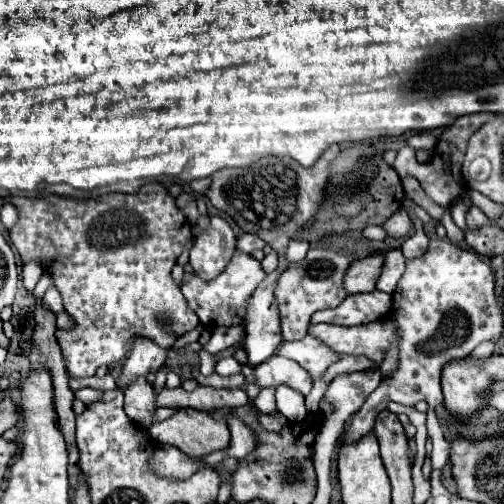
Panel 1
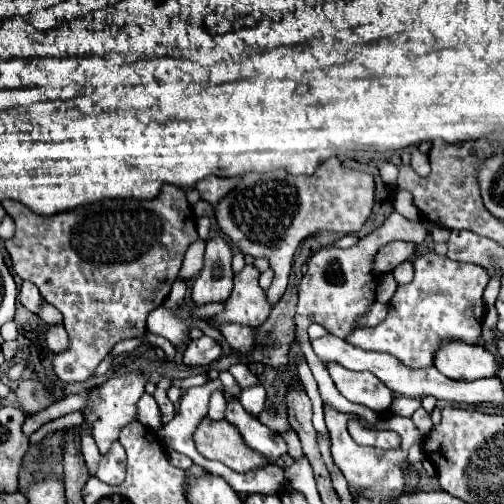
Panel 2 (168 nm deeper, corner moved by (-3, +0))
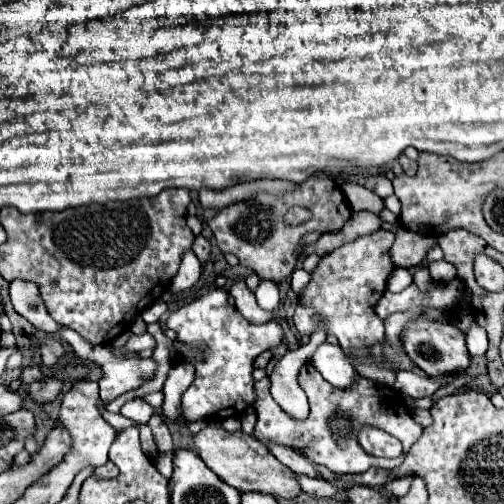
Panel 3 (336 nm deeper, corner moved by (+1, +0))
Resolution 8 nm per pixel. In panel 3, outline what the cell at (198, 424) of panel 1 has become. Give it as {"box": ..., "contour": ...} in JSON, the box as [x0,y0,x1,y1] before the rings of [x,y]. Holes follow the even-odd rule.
{"box":[194,426,300,500],"contour":[[[206,426],[194,436],[194,450],[198,456],[202,456],[206,466],[214,470],[214,474],[218,474],[226,484],[238,488],[240,492],[262,492],[286,500],[294,500],[300,494],[296,474],[280,460],[276,460],[276,456],[272,456],[262,442],[258,442],[254,436],[244,434],[242,430],[230,434],[220,426]]]}

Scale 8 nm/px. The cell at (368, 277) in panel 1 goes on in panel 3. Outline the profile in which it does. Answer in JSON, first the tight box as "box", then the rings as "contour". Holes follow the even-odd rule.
{"box":[390,228,438,268],"contour":[[[398,228],[396,230],[396,242],[390,250],[390,256],[392,256],[394,266],[416,268],[422,264],[428,250],[434,248],[436,244],[438,244],[438,238],[434,238],[434,236],[426,236],[426,234]]]}

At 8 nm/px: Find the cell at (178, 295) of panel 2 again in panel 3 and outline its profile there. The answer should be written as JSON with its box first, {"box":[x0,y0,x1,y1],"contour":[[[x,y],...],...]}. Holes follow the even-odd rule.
{"box":[138,322,174,396],"contour":[[[156,322],[156,324],[150,324],[148,326],[148,332],[156,338],[156,350],[154,350],[154,360],[158,362],[158,374],[156,374],[156,378],[152,380],[152,382],[148,382],[146,386],[142,386],[142,388],[138,388],[138,392],[140,392],[140,396],[142,394],[148,394],[148,392],[156,392],[156,390],[162,390],[162,384],[164,384],[164,380],[166,380],[166,376],[168,376],[168,370],[170,370],[170,366],[172,366],[172,360],[174,360],[174,346],[172,346],[172,340],[168,340],[164,334],[162,334],[162,328],[160,328],[160,324]]]}

